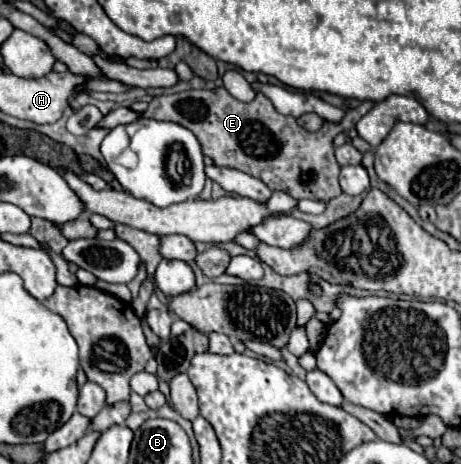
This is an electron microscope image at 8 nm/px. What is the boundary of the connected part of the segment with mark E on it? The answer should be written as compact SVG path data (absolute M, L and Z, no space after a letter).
M213 88L213 90L185 90L185 92L177 92L177 94L155 96L149 102L149 108L143 112L143 116L145 118L155 118L155 120L171 120L171 122L177 122L177 124L189 128L197 136L205 156L209 156L213 160L227 160L227 166L239 168L239 170L259 178L271 190L287 192L297 200L311 198L311 200L329 202L331 198L341 194L341 186L339 186L341 166L339 166L339 162L335 160L335 154L333 154L333 138L339 132L351 130L371 108L373 108L373 102L361 102L357 108L349 110L339 124L325 122L319 132L307 132L305 128L301 128L295 122L293 116L279 114L273 108L271 100L267 100L267 96L263 96L263 94L257 94L257 98L253 102L243 104L237 98L233 98L225 88Z

